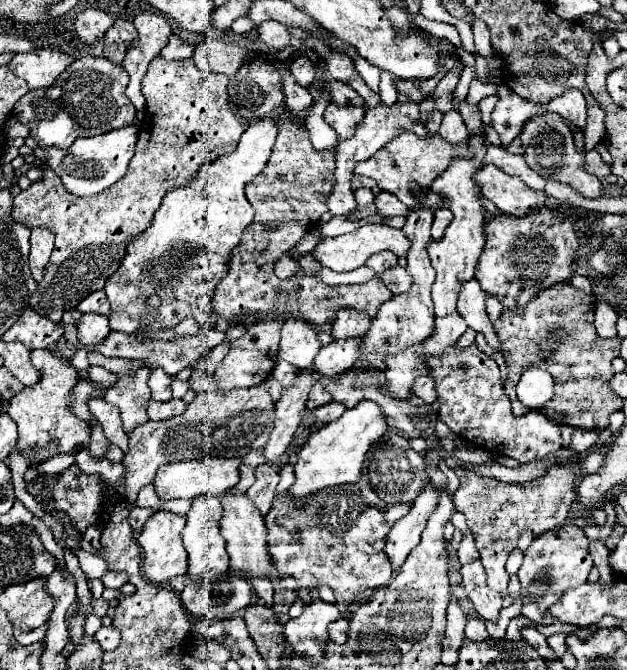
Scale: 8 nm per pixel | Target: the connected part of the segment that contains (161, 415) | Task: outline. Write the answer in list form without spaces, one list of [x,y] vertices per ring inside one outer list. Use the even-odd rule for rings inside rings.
[[[173,398],[169,402],[151,400],[149,402],[149,418],[151,420],[167,420],[167,418],[173,418],[173,416],[181,414],[185,408],[187,408],[187,402],[177,400],[177,398]]]

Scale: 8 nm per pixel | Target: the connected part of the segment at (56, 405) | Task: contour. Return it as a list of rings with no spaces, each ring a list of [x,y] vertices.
[[[33,350],[31,352],[33,366],[43,372],[43,378],[29,388],[23,388],[7,406],[7,414],[17,422],[19,426],[19,442],[17,452],[27,458],[29,452],[37,452],[41,460],[49,458],[49,442],[59,440],[59,452],[61,454],[73,454],[77,460],[77,466],[85,474],[101,474],[103,480],[107,480],[113,488],[119,486],[121,474],[125,472],[123,464],[109,462],[107,458],[95,458],[89,452],[89,438],[91,438],[91,424],[77,418],[73,410],[67,406],[67,396],[79,382],[79,372],[65,360],[57,358],[49,350]]]

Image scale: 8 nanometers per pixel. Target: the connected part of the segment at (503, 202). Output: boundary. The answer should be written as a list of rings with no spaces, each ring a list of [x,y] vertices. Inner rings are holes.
[[[487,164],[475,172],[475,182],[481,194],[495,202],[495,206],[507,216],[525,216],[545,206],[545,194],[531,190],[521,178],[501,172],[497,166]]]

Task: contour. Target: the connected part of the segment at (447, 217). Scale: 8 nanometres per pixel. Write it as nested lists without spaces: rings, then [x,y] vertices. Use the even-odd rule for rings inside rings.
[[[447,208],[435,210],[435,218],[433,218],[433,226],[431,226],[431,238],[433,240],[441,240],[443,232],[451,224],[451,220],[453,220],[451,210],[447,210]]]

